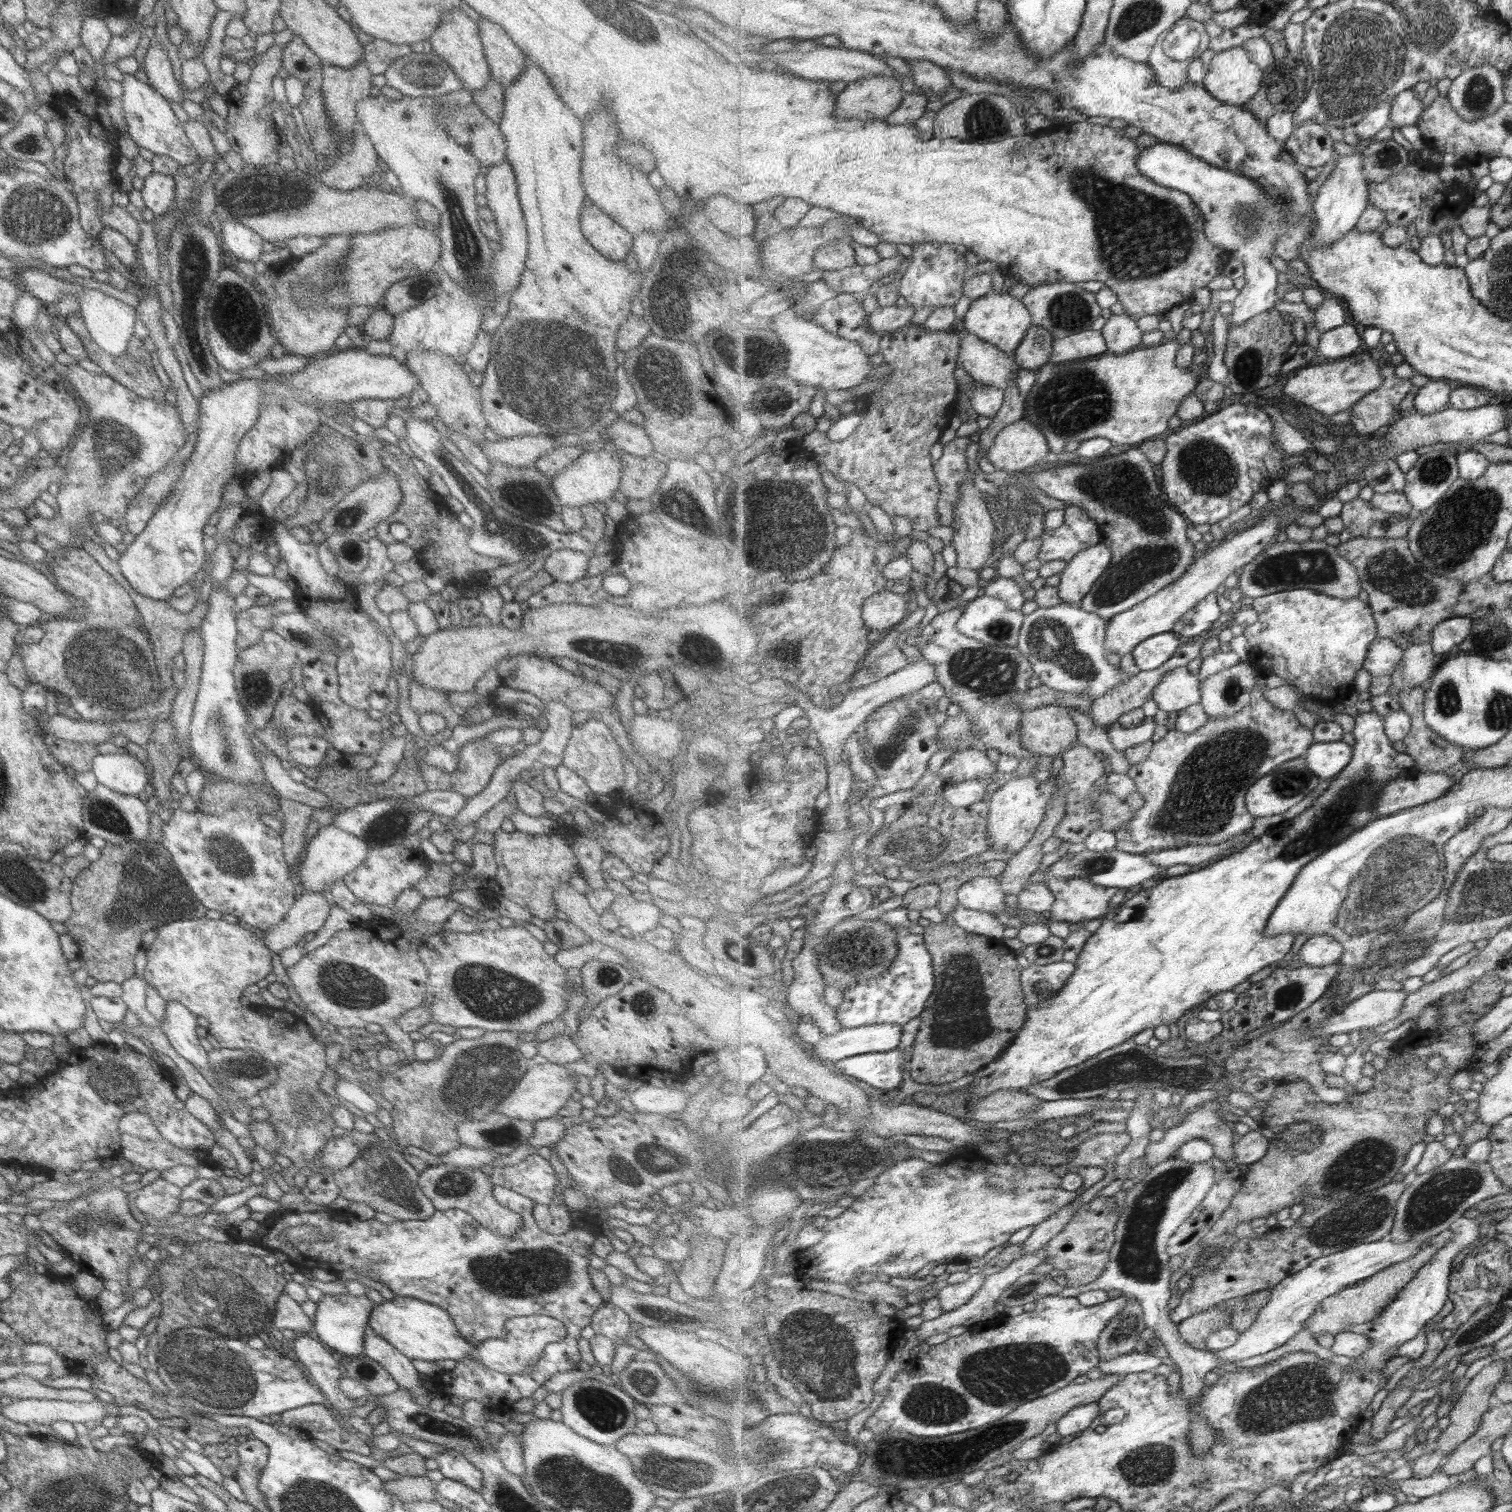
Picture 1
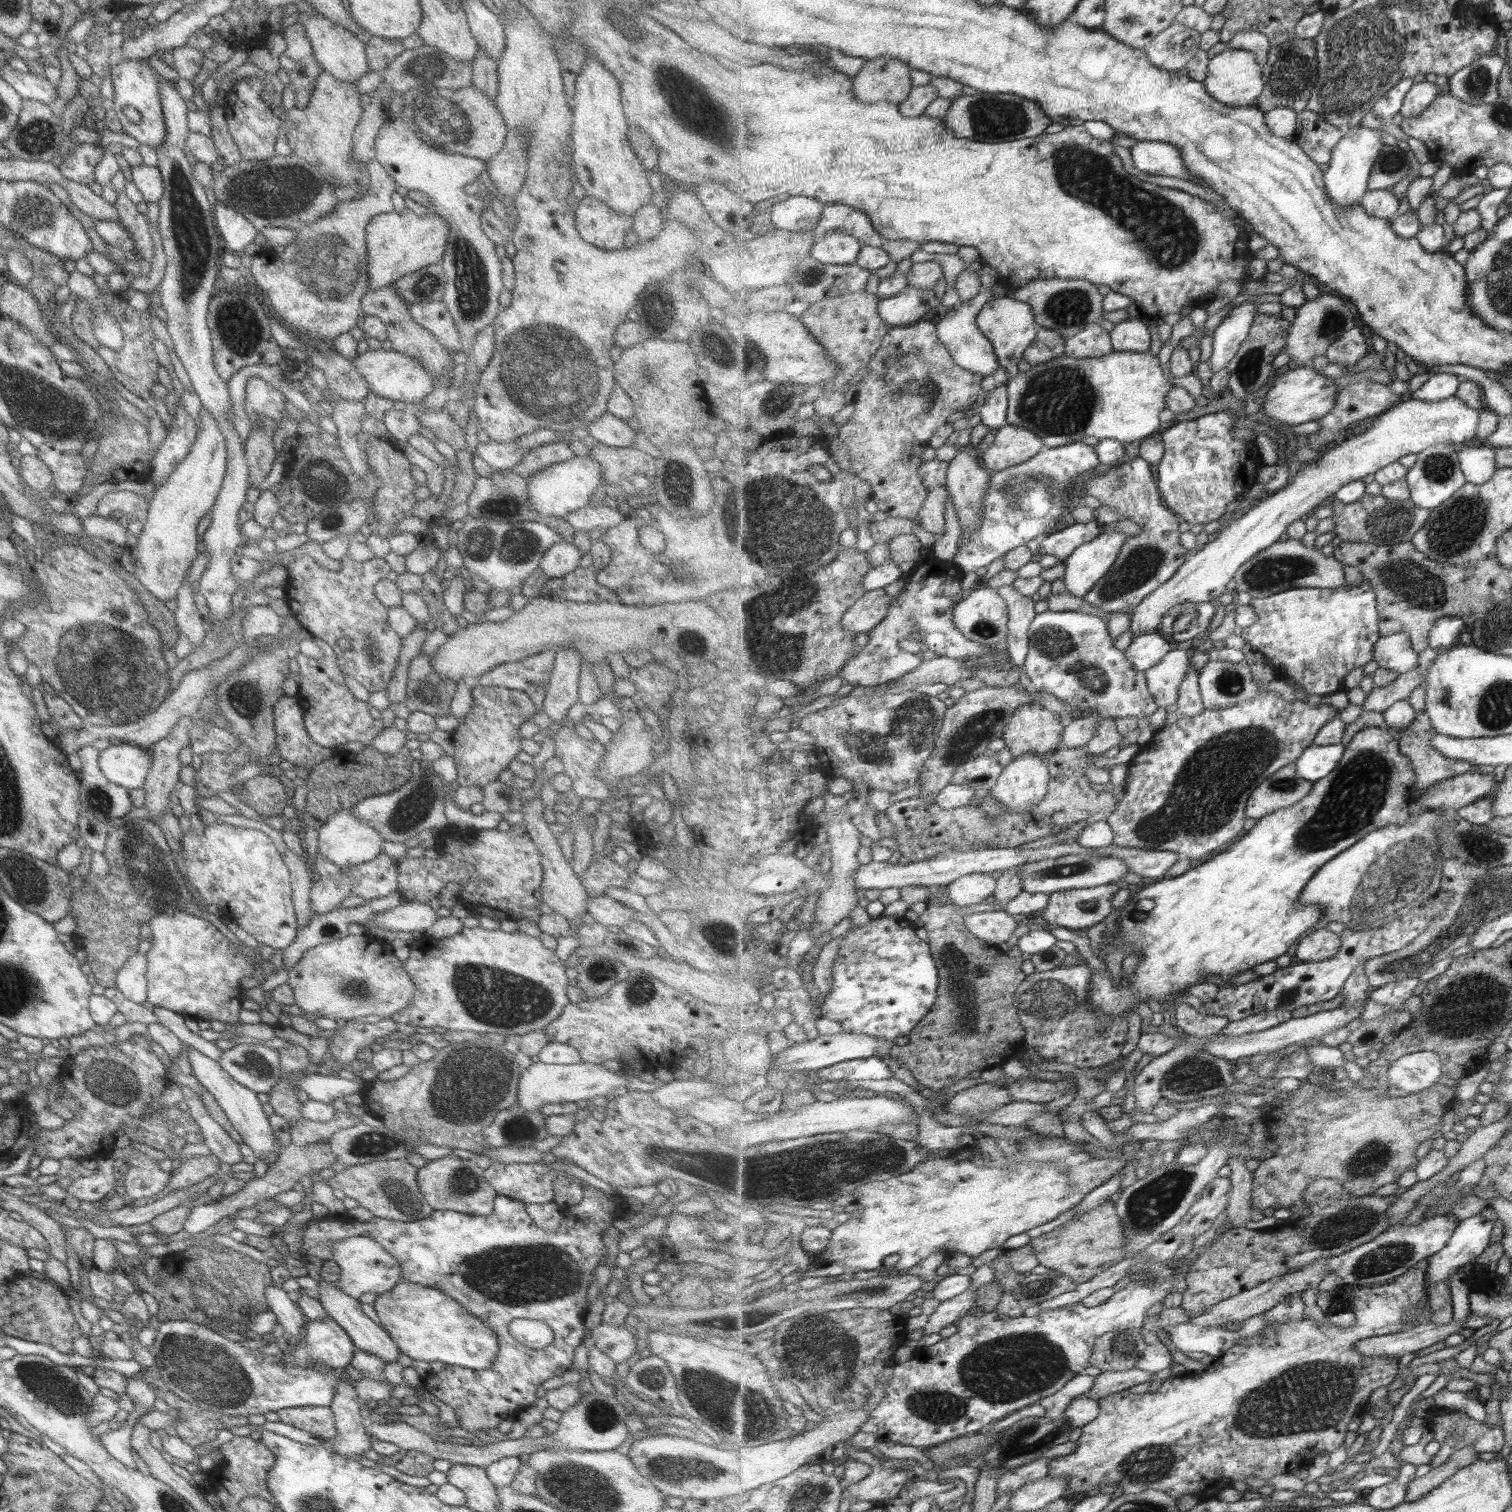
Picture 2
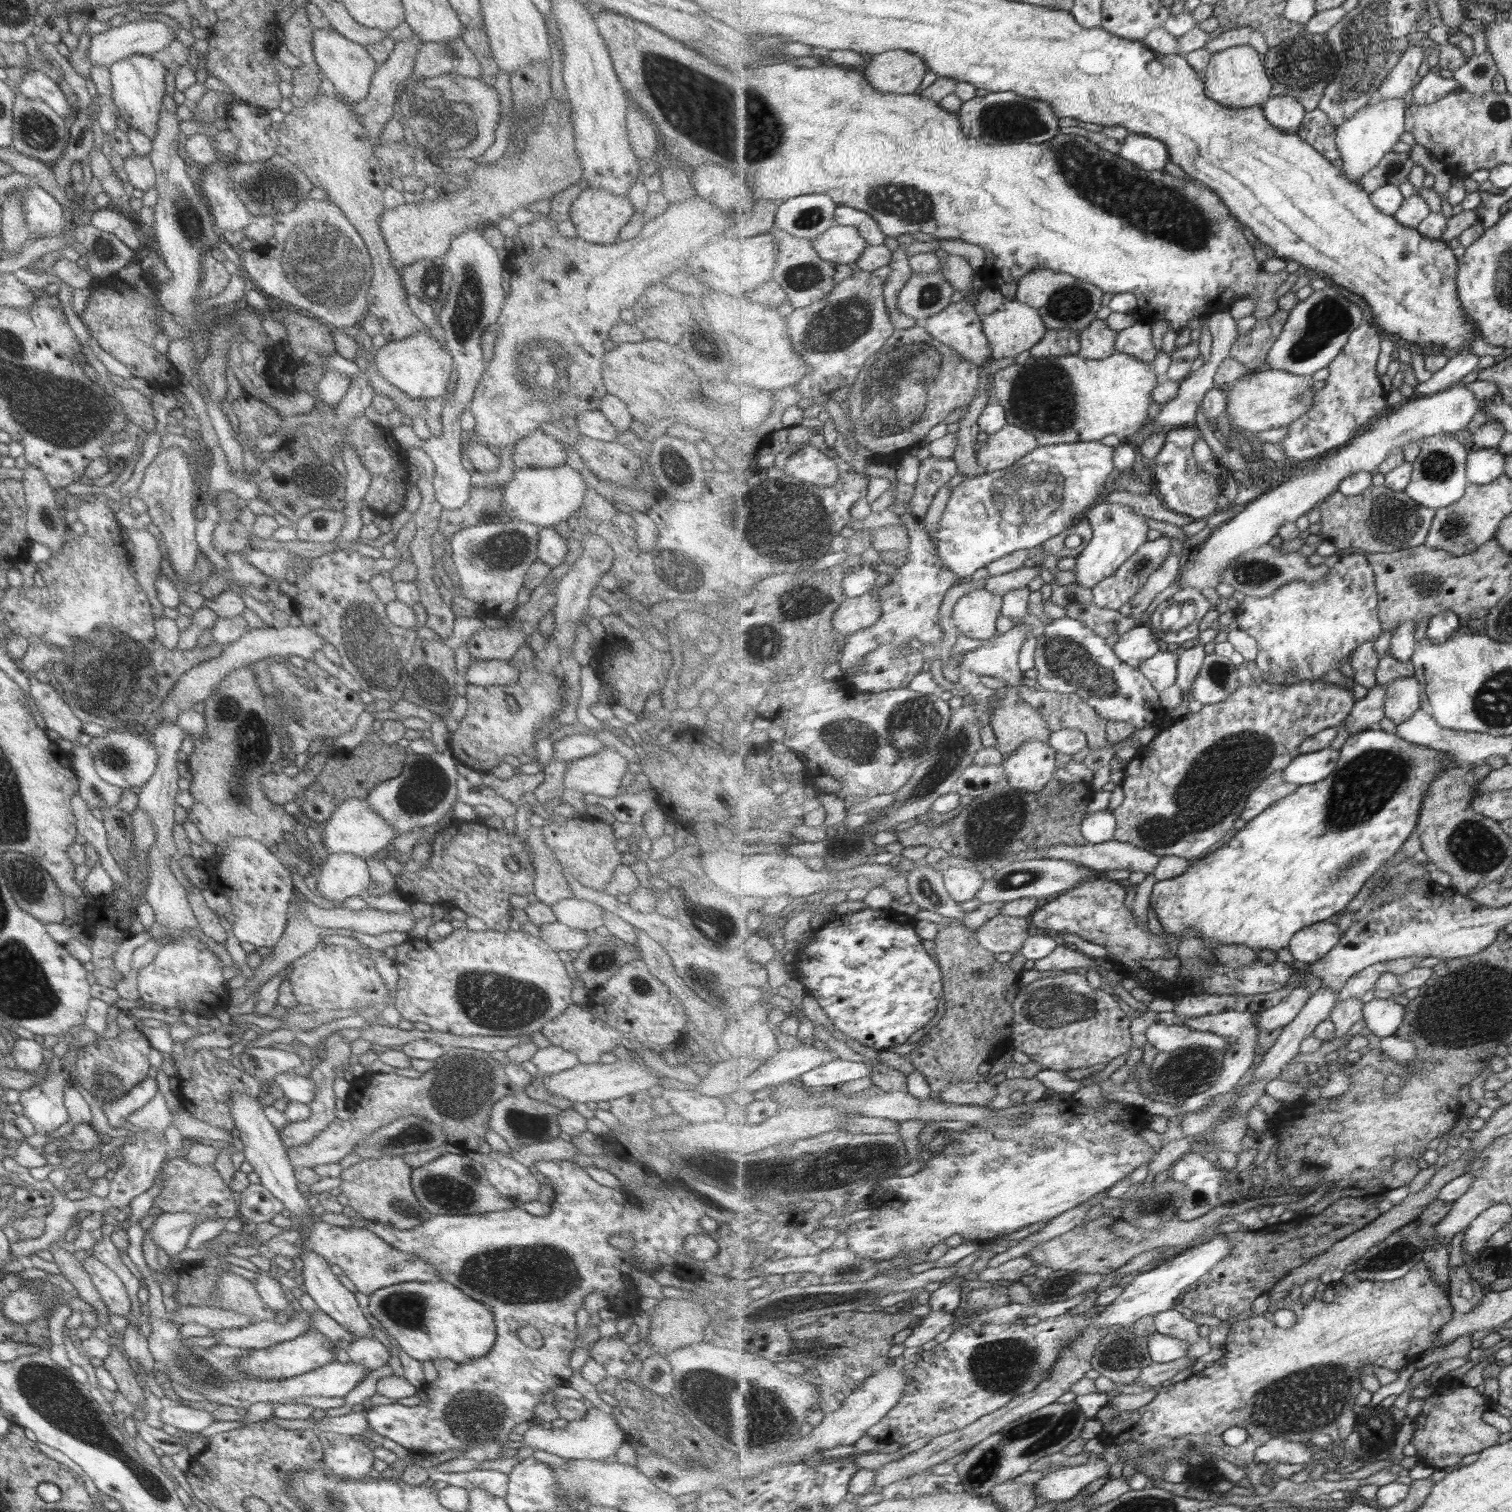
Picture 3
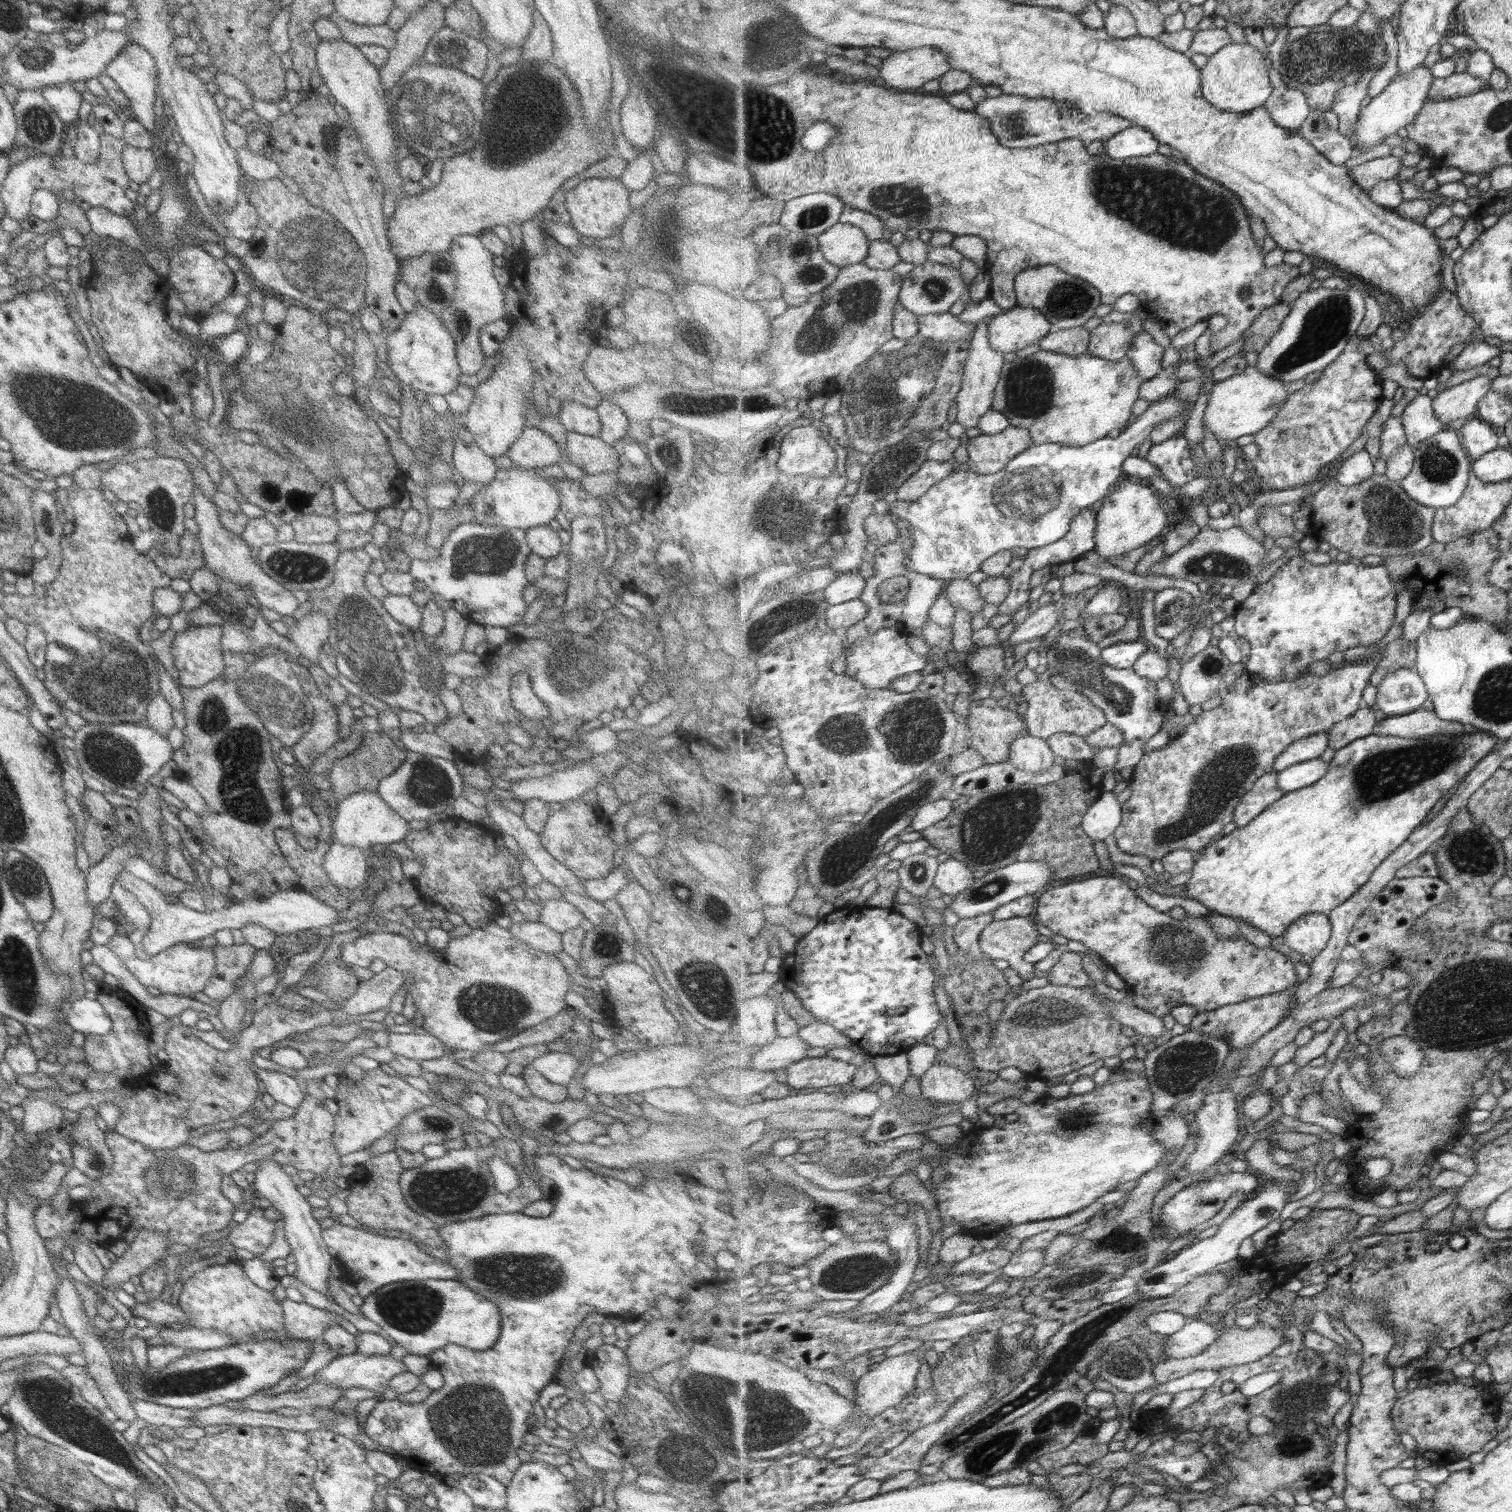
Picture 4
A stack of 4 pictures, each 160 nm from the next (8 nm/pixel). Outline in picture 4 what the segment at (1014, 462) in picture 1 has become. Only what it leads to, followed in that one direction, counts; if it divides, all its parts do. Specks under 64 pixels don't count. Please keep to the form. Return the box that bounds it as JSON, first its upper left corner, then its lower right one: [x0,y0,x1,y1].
[965,426,1034,474]

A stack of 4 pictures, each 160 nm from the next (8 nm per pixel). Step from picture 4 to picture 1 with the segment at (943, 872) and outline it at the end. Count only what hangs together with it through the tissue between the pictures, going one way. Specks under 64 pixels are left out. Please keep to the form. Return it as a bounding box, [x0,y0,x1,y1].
[958,876,1005,917]

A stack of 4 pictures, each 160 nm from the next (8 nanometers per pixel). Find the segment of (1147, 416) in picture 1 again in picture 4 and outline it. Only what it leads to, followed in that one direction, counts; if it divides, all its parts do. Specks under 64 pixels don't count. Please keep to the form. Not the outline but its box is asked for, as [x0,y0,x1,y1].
[991,350,1144,447]

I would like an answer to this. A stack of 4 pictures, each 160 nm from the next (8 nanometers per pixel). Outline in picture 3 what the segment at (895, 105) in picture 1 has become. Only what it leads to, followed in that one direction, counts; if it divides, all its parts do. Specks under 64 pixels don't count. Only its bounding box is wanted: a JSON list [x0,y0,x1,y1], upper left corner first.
[863,50,929,94]

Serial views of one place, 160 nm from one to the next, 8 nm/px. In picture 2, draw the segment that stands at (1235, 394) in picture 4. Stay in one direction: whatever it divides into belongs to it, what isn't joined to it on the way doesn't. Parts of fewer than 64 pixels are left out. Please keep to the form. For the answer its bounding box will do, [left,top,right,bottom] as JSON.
[1260,366,1339,426]

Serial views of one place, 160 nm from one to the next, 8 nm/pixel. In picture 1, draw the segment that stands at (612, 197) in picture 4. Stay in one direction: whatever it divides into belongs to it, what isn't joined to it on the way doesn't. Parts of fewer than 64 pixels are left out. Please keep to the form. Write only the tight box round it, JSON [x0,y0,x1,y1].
[579,206,632,262]

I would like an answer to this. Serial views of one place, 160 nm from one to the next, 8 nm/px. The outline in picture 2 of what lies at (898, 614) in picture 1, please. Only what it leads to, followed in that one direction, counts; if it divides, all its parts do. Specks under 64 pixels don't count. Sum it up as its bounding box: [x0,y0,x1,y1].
[843,589,893,633]

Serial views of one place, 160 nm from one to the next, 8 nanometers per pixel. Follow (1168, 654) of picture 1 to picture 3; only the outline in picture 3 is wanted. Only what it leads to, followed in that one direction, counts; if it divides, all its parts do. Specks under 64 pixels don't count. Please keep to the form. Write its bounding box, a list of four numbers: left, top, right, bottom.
[1114,624,1164,669]

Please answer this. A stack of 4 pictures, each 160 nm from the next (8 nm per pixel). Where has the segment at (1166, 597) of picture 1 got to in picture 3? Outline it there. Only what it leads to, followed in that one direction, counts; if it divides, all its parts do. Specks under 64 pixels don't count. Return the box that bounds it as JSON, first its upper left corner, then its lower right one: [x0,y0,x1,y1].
[1176,384,1481,592]

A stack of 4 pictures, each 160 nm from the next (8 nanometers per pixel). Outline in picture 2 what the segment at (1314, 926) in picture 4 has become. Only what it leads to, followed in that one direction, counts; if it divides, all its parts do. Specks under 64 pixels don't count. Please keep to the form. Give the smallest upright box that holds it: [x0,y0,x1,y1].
[1295,929,1342,962]

